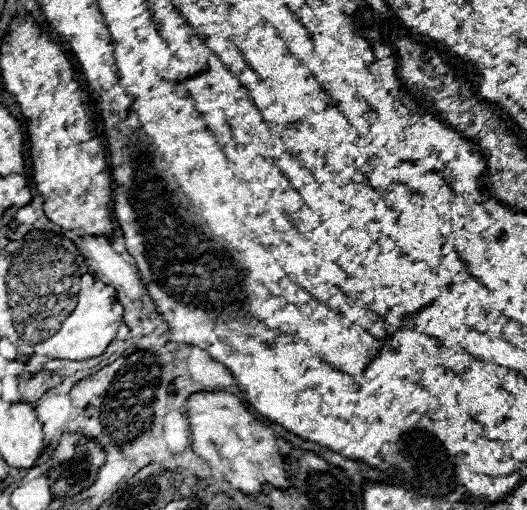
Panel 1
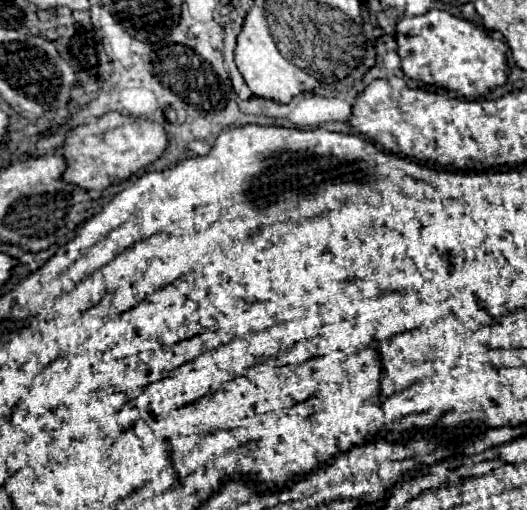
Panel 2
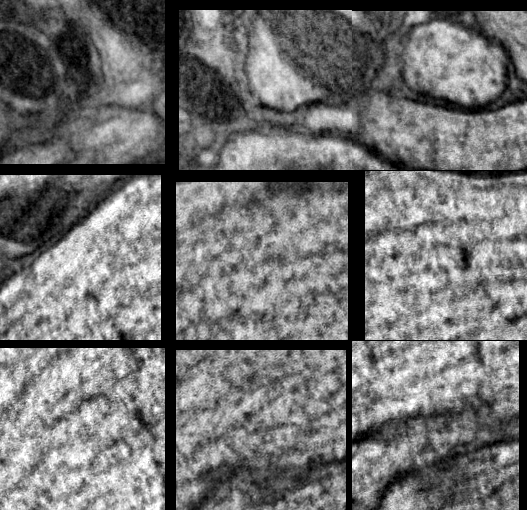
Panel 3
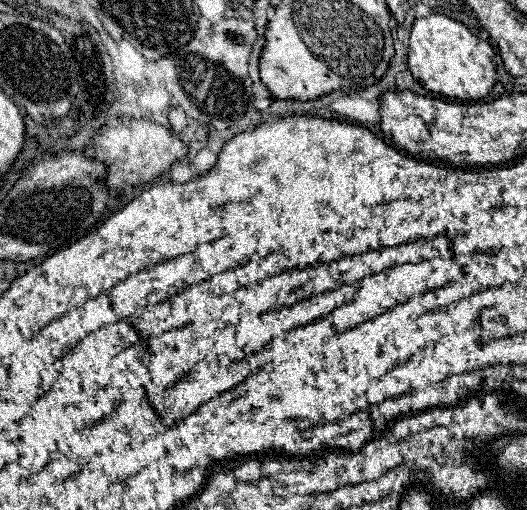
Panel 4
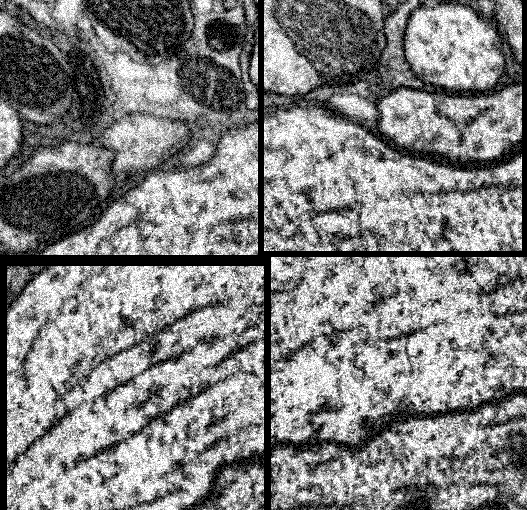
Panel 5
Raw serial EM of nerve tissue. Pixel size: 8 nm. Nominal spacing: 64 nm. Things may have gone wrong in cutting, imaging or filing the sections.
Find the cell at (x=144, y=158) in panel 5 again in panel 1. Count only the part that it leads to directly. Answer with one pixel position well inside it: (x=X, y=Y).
(x=240, y=446)

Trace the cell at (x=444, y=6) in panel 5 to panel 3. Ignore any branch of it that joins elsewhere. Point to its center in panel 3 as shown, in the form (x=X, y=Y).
(x=443, y=60)

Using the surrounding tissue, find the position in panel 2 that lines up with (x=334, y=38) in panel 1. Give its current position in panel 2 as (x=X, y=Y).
(x=436, y=401)

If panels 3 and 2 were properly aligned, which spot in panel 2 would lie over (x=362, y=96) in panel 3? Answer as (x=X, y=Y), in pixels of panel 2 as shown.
(x=363, y=86)

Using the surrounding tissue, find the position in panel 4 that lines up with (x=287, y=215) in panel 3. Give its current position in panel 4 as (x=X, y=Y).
(x=293, y=205)

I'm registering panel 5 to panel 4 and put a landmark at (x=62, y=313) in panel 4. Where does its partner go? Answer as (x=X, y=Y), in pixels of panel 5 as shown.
(x=73, y=321)

